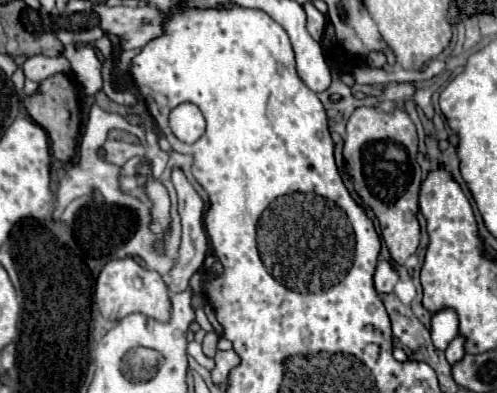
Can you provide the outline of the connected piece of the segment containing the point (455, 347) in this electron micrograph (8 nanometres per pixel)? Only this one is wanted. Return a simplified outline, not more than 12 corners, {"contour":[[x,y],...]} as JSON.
{"contour":[[455,337],[445,349],[447,361],[461,361],[465,355],[465,337]]}

